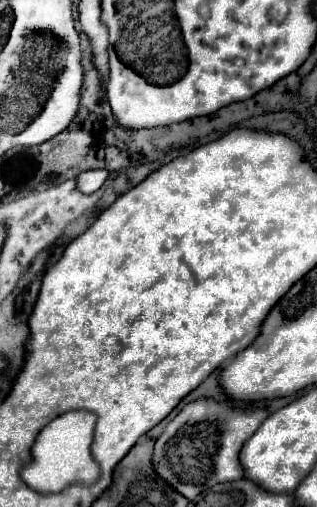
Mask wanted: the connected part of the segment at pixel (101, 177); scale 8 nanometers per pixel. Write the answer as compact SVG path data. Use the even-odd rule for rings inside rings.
M93 169L93 171L87 171L87 173L81 173L79 179L77 179L77 187L79 191L83 193L95 193L109 177L111 173L105 171L105 169Z

